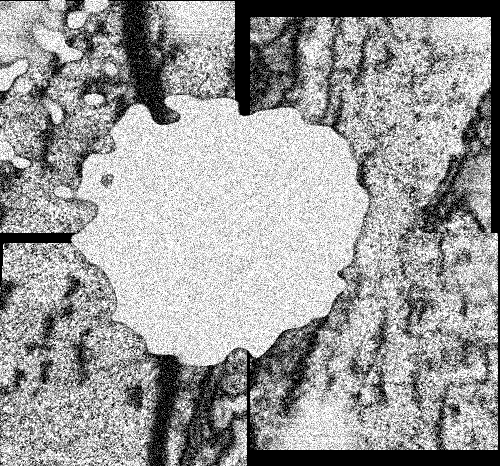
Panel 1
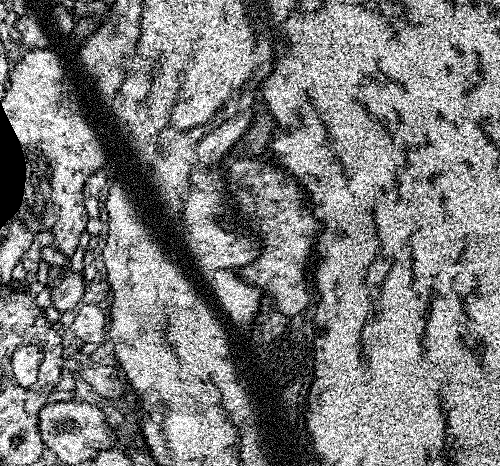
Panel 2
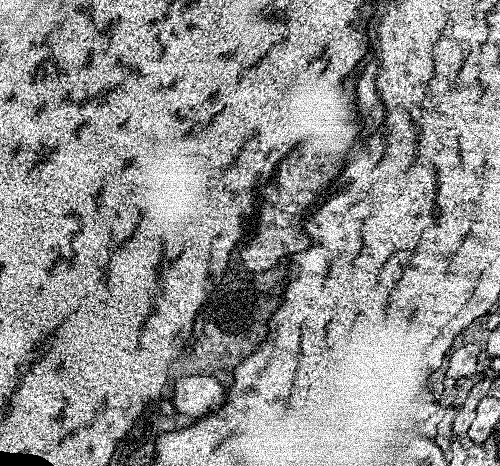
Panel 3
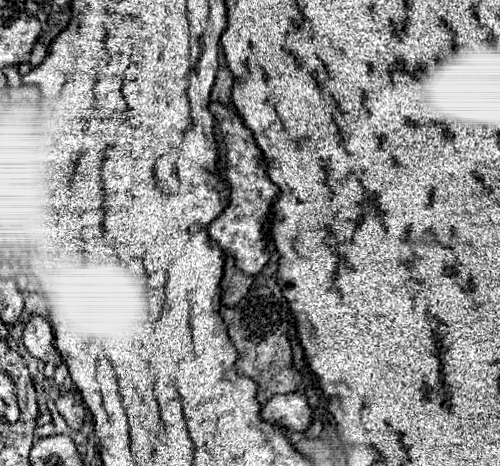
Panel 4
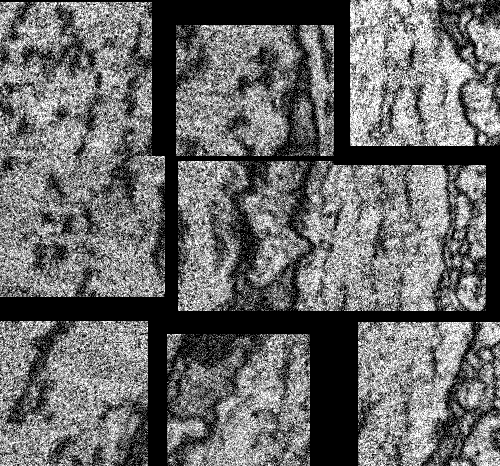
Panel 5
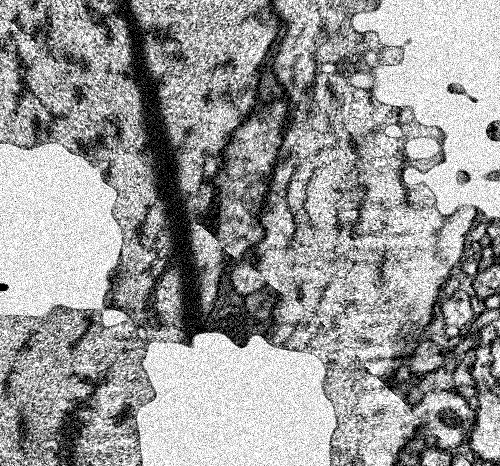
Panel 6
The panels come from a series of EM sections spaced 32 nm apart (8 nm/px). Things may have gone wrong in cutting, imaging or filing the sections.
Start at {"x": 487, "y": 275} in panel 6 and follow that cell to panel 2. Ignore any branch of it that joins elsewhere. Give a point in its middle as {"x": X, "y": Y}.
{"x": 66, "y": 291}

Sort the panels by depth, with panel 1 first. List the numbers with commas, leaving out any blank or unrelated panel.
1, 5, 4, 2, 3, 6

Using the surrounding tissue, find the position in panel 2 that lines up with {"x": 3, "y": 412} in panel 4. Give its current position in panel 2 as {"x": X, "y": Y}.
{"x": 22, "y": 376}

